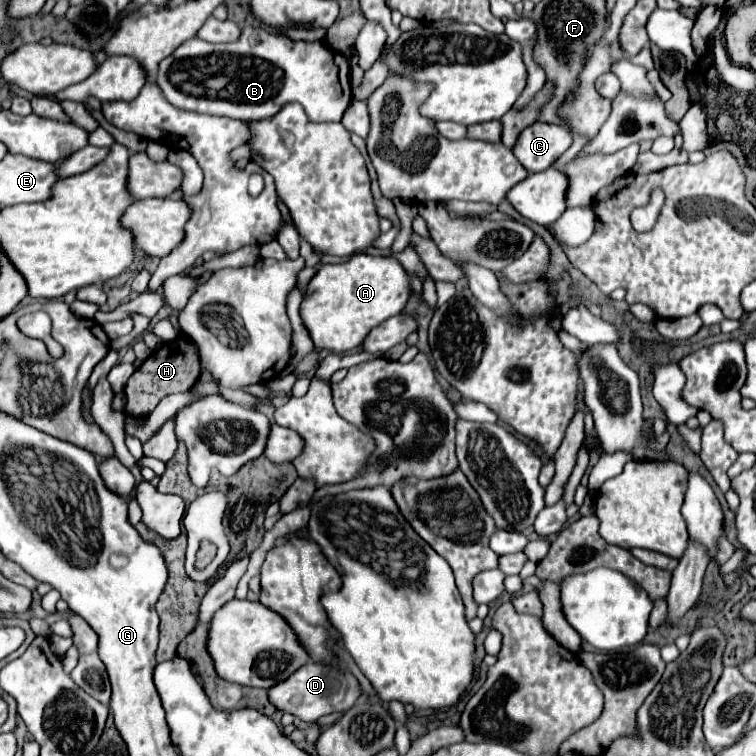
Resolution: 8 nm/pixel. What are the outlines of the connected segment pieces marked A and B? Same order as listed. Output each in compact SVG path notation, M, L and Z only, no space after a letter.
M359 253L345 263L321 265L309 281L307 297L301 303L301 319L311 333L315 347L347 353L357 349L373 327L401 313L411 297L409 273L395 257Z
M245 27L235 43L207 43L199 37L183 43L173 55L161 61L157 85L165 97L179 109L223 115L239 121L255 121L273 117L285 103L297 101L303 105L311 121L341 121L345 109L349 107L353 93L349 81L349 59L325 43L305 43L291 41L283 35L261 27Z

